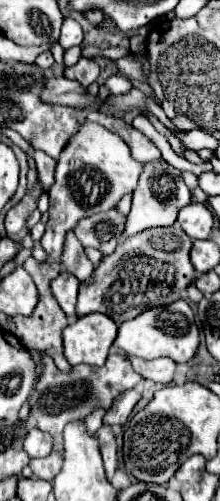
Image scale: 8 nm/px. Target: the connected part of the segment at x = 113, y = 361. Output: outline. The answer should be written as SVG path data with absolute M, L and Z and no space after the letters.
M111 353L107 357L107 363L101 367L93 367L93 365L77 365L73 367L71 373L63 373L55 367L53 359L43 355L43 375L39 379L39 383L35 385L33 393L31 393L31 417L37 421L37 427L51 433L55 439L53 449L57 453L63 453L63 427L69 421L75 419L83 419L87 417L95 407L103 407L109 409L113 399L123 393L125 389L135 387L143 377L139 373L133 371L131 363L127 357L123 355L115 355Z

